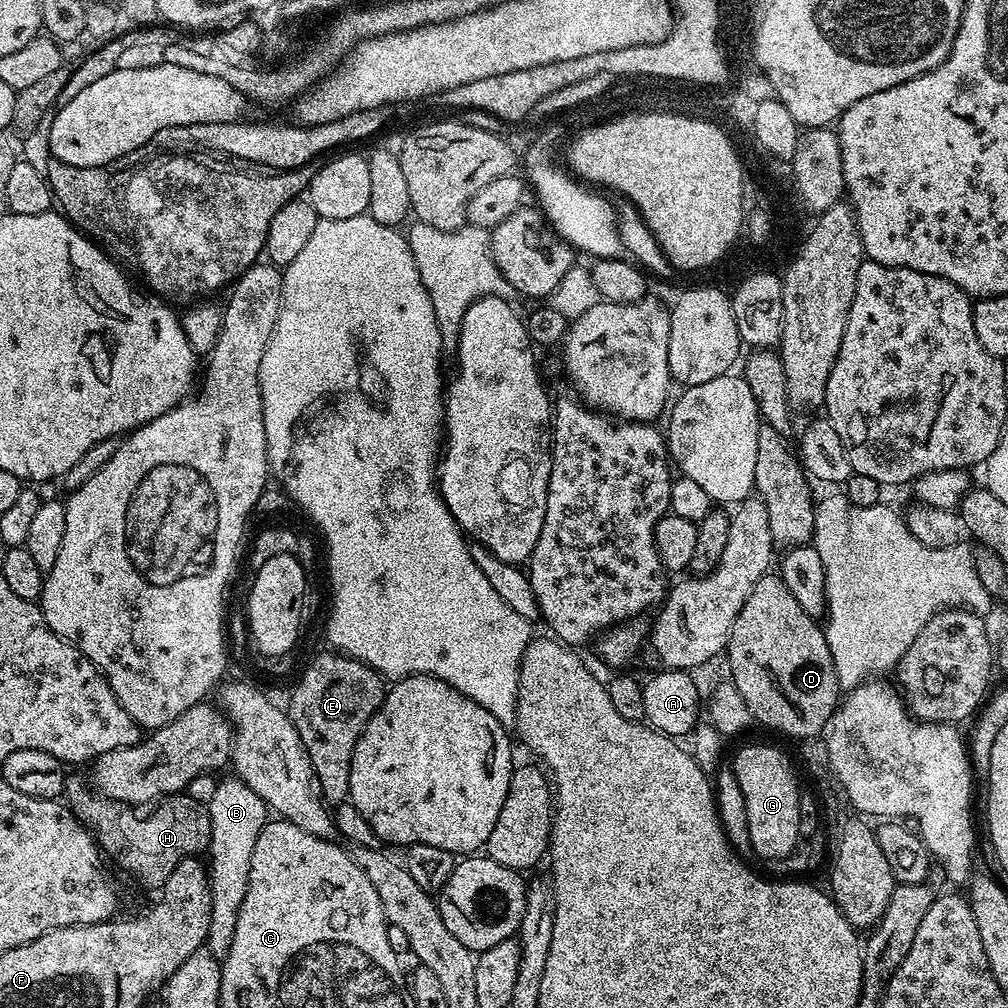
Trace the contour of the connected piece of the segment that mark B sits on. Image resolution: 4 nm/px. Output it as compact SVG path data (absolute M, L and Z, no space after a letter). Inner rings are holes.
M239 778L221 779L216 785L216 793L207 805L212 823L212 843L209 853L209 880L211 882L211 922L206 946L220 958L228 952L237 925L238 912L249 886L250 858L254 855L254 842L262 834L270 819L270 809ZM211 860L212 862L211 862Z

